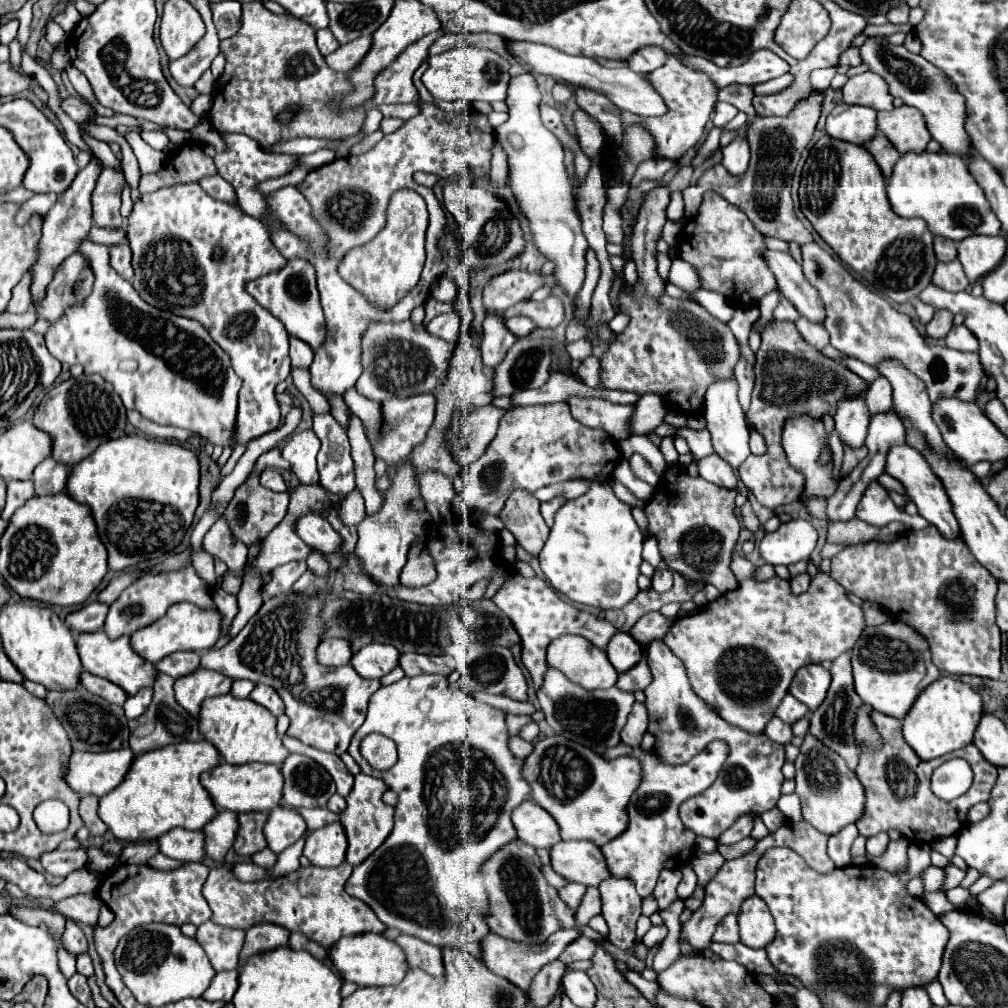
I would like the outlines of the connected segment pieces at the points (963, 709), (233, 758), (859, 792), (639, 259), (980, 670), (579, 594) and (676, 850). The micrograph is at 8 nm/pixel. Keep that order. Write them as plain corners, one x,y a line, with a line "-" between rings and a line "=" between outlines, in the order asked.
940,677
936,683
930,683
912,705
912,711
902,721
904,741
916,751
920,759
936,759
956,749
964,749
972,743
974,729
984,711
980,695
976,695
966,683
954,677
=
232,695
206,699
204,707
200,709
198,723
204,739
210,741
228,763
242,765
248,761
260,761
280,765
288,757
288,751
284,749
276,731
276,717
270,715
268,709
256,705
252,699
236,699
=
806,733
800,747
800,755
794,761
796,767
796,795
802,801
802,815
812,827
826,835
838,833
842,827
856,823
864,811
864,789
858,777
846,767
844,759
820,743
816,737
=
666,187
644,193
632,235
632,259
638,267
638,283
632,287
632,295
620,293
620,311
630,315
630,323
626,331
618,335
618,341
602,355
600,381
602,387
610,389
634,391
640,395
658,393
666,399
670,409
682,413
702,413
708,385
734,373
740,351
730,327
712,319
702,305
684,297
670,299
664,293
664,281
656,271
656,243
662,239
668,201
=
926,527
922,531
906,531
892,543
862,543
850,545
832,557
830,577
840,583
848,593
860,599
874,601
890,611
892,617
908,623
930,645
932,661
942,673
950,675
978,675
988,679
1000,679
1000,629
996,625
996,591
998,583
972,559
966,543
962,539
944,539
936,527
=
592,483
590,491
586,495
582,495
578,499
570,499
558,509
558,513
554,517
554,525
550,529
550,537
544,545
544,549
540,551
538,559
540,559
540,567
542,567
544,575
548,577
550,585
556,591
564,593
570,601
588,605
588,607
596,607
596,609
604,609
604,611
606,609
622,609
630,601
634,601
634,597
638,595
636,581
640,577
642,543
644,543
644,535
630,513
630,505
622,503
614,495
614,491
608,483
=
712,741
694,759
676,767
660,763
654,751
644,753
640,747
624,747
624,743
612,747
612,751
606,751
602,757
606,761
612,761
622,755
632,755
642,763
642,781
628,801
628,829
622,835
618,835
612,843
606,843
600,849
610,873
630,877
636,885
638,895
646,897
654,891
654,885
662,869
680,867
692,857
696,835
682,825
678,817
678,805
706,791
716,781
716,775
724,765
724,759
728,757
728,745
724,741

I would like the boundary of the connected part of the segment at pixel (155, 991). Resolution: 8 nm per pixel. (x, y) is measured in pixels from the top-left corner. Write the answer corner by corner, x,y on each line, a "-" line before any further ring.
146,923
134,927
118,941
114,961
124,985
132,991
136,1001
150,1007
162,1007
186,997
200,997
214,977
212,965
200,943
182,935
178,925
168,923

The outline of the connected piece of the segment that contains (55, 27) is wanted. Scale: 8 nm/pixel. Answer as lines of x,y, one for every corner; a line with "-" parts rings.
48,21
48,23
46,23
46,39
48,39
48,43
50,43
50,45
56,45
58,41
66,39
66,33
62,31
62,27
60,27
58,23

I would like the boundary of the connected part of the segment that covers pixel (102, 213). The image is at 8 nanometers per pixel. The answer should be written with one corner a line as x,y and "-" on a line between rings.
104,167
96,189
92,193
92,219
98,227
122,227
124,219
120,215
120,195
124,189
124,171
118,167

